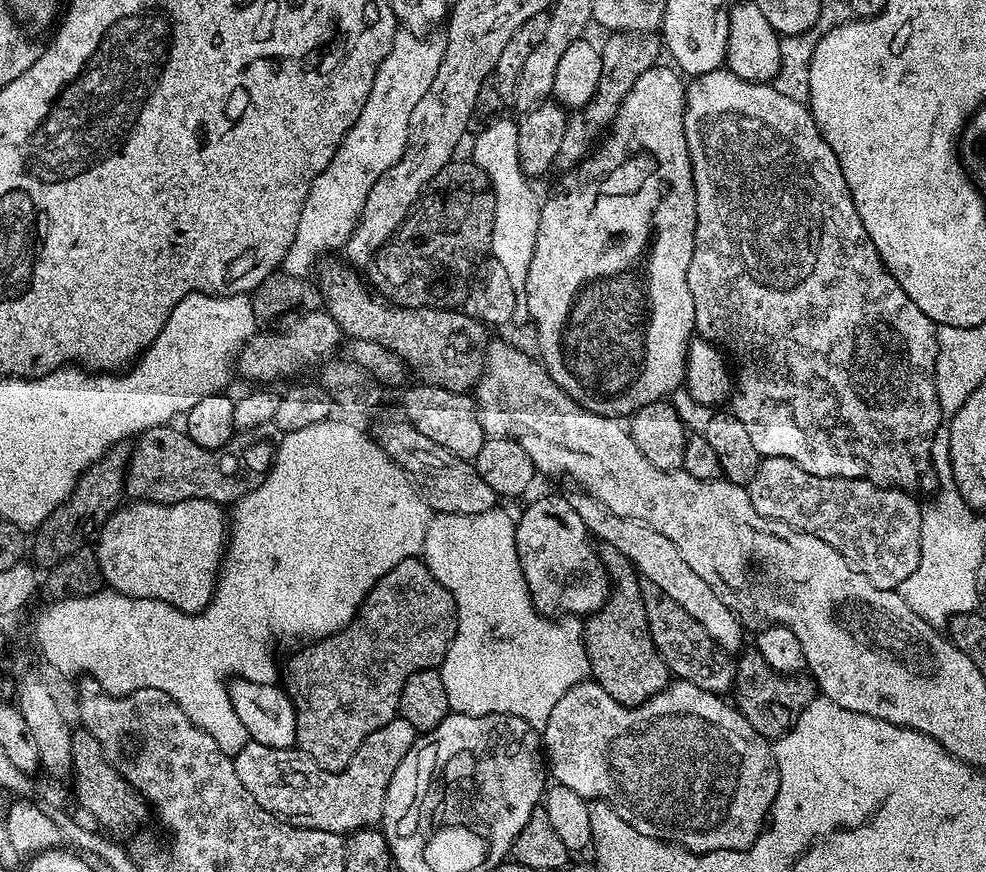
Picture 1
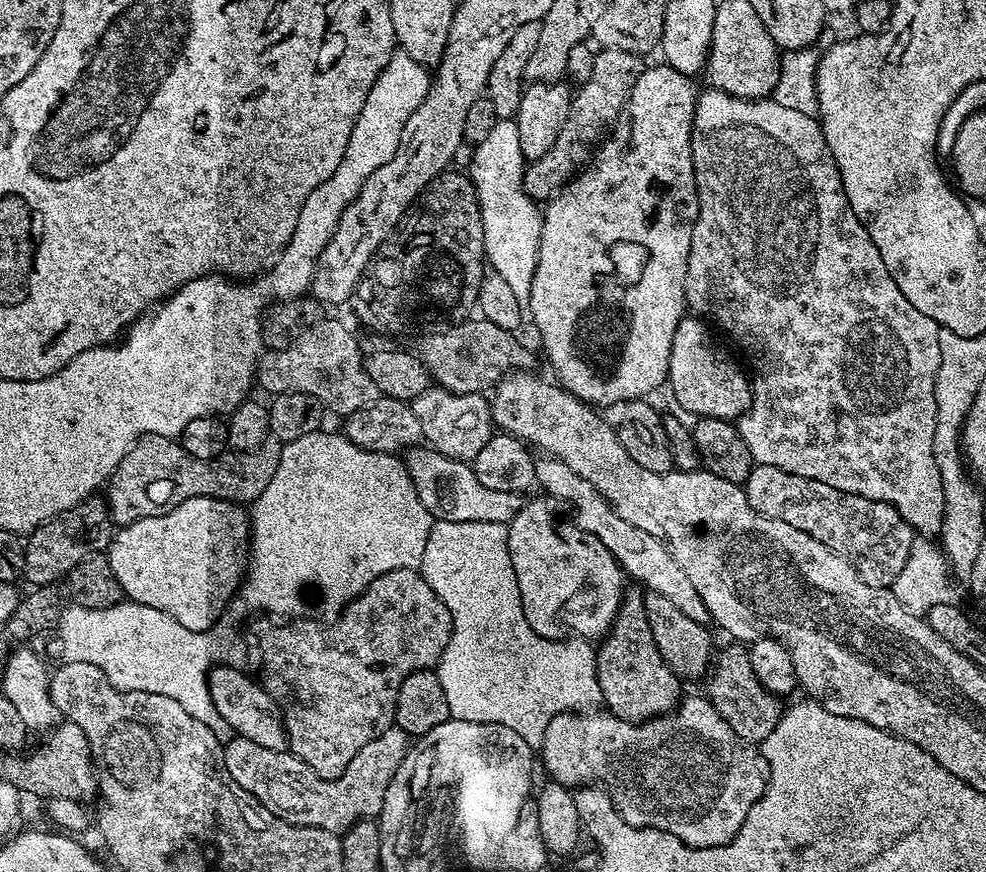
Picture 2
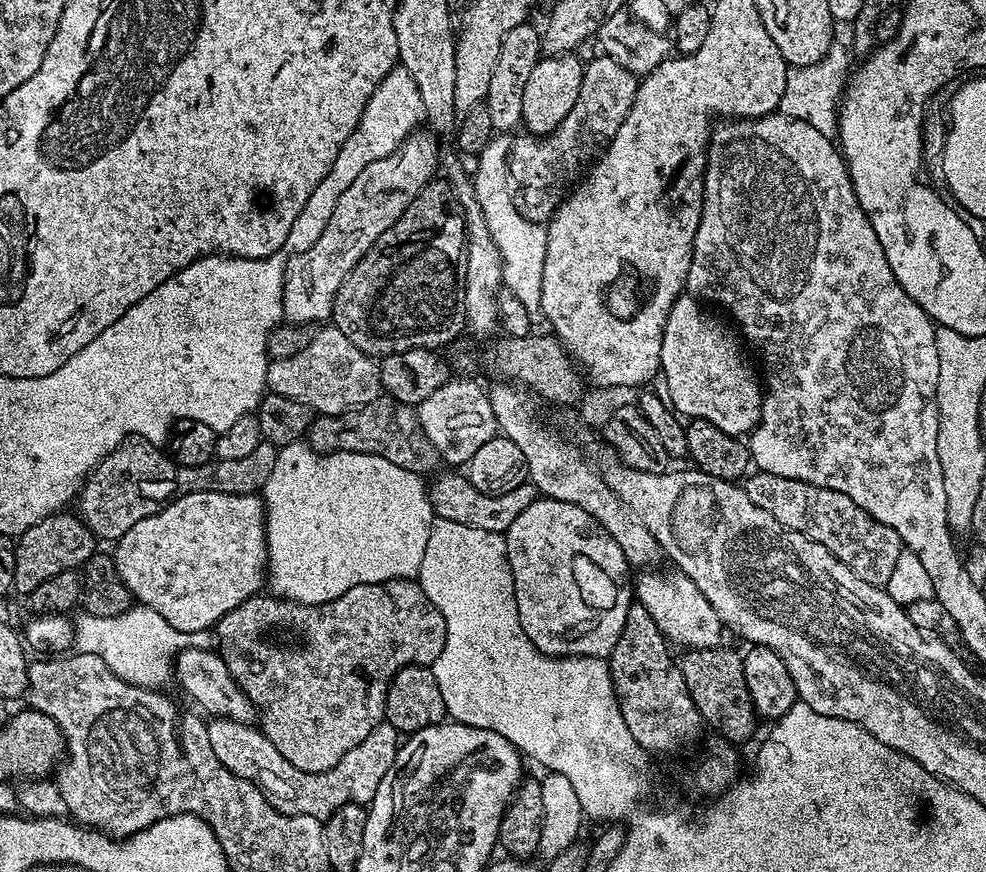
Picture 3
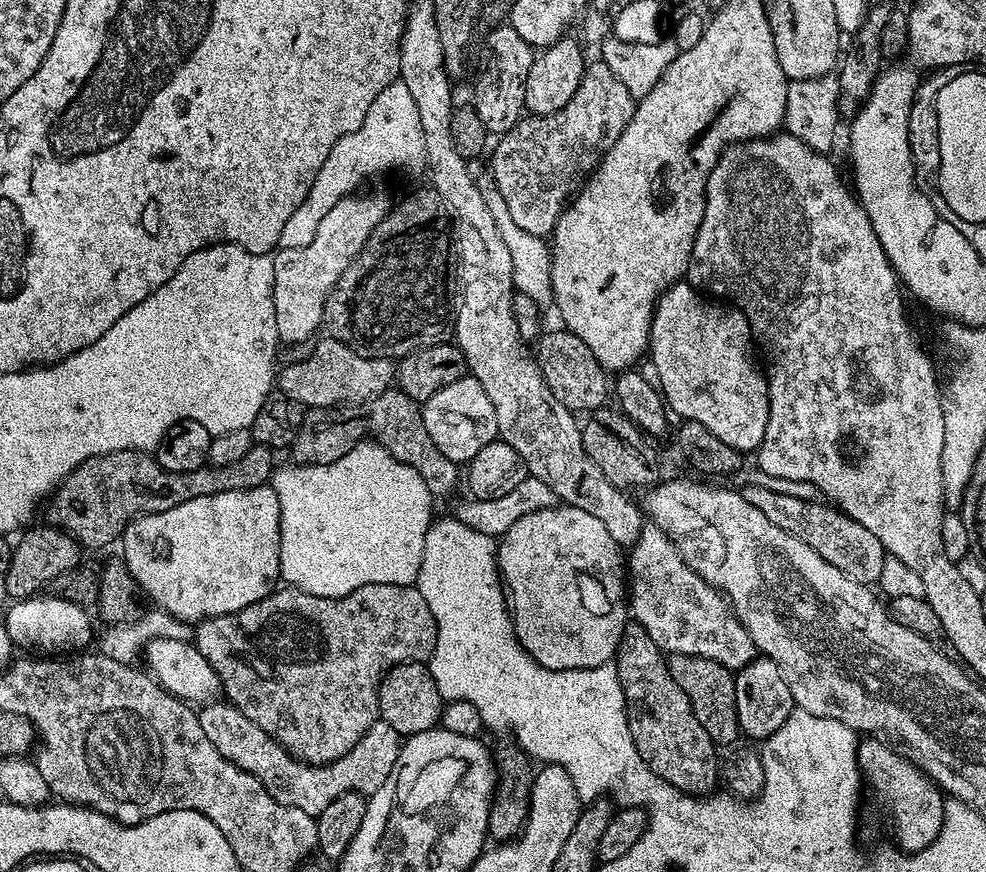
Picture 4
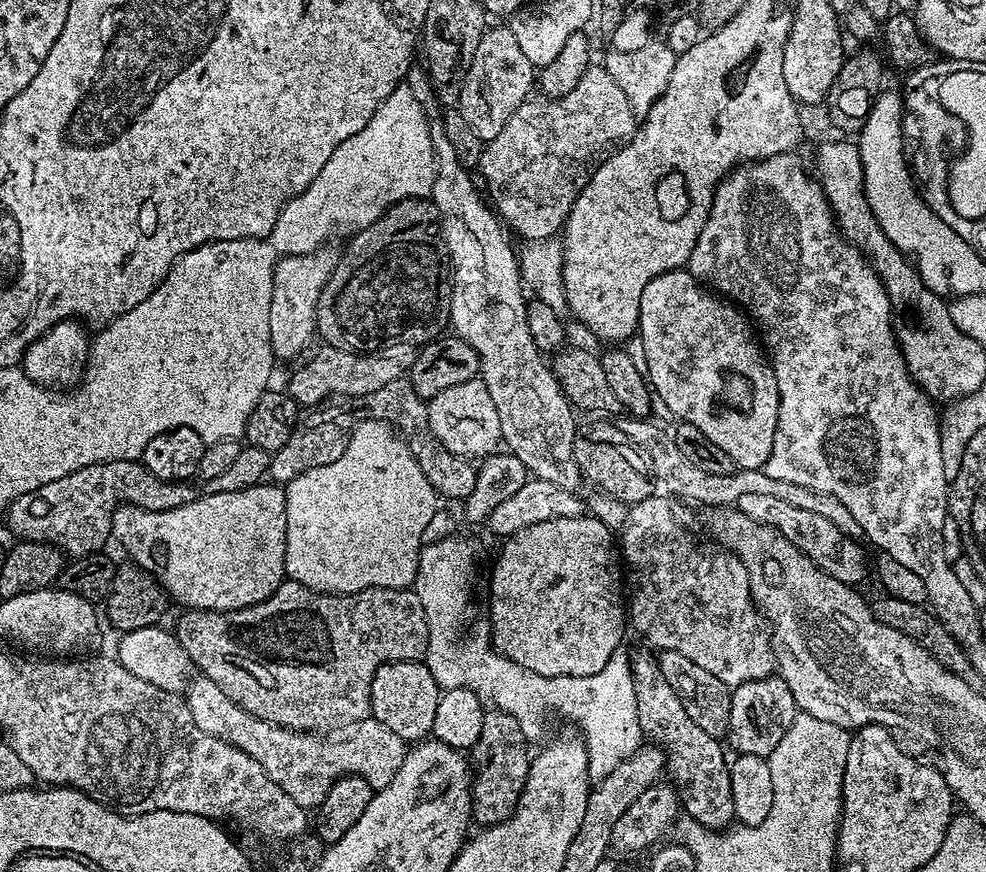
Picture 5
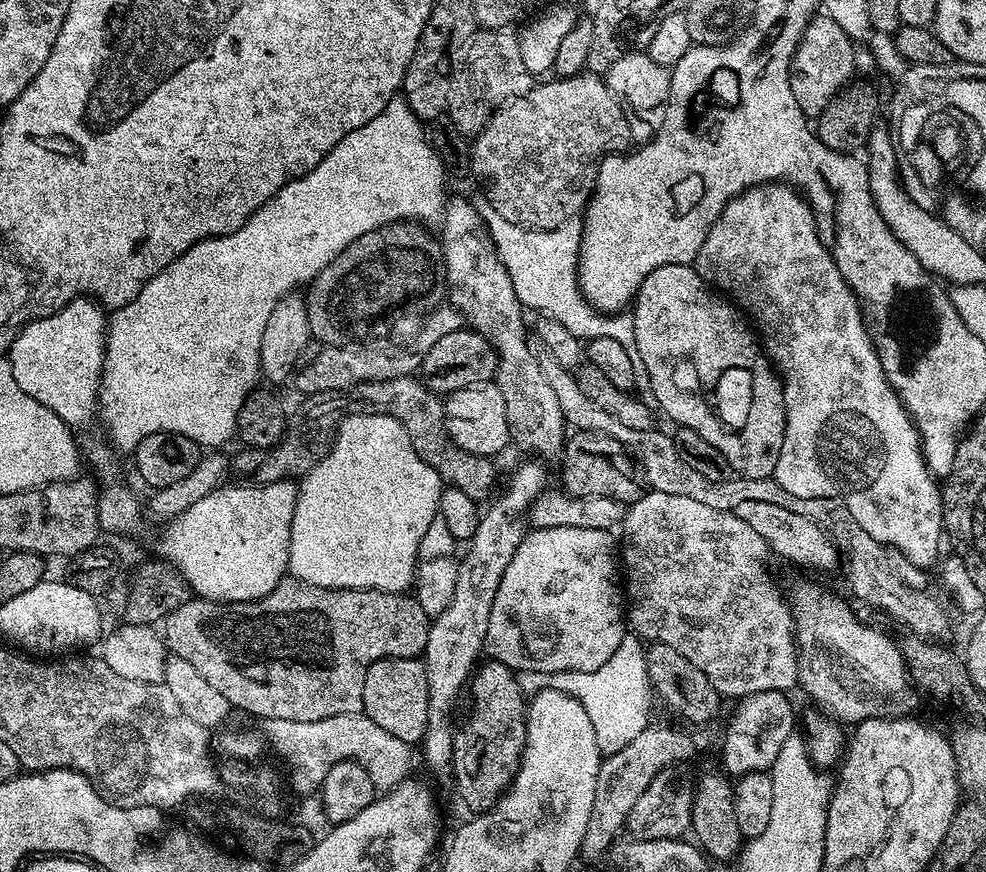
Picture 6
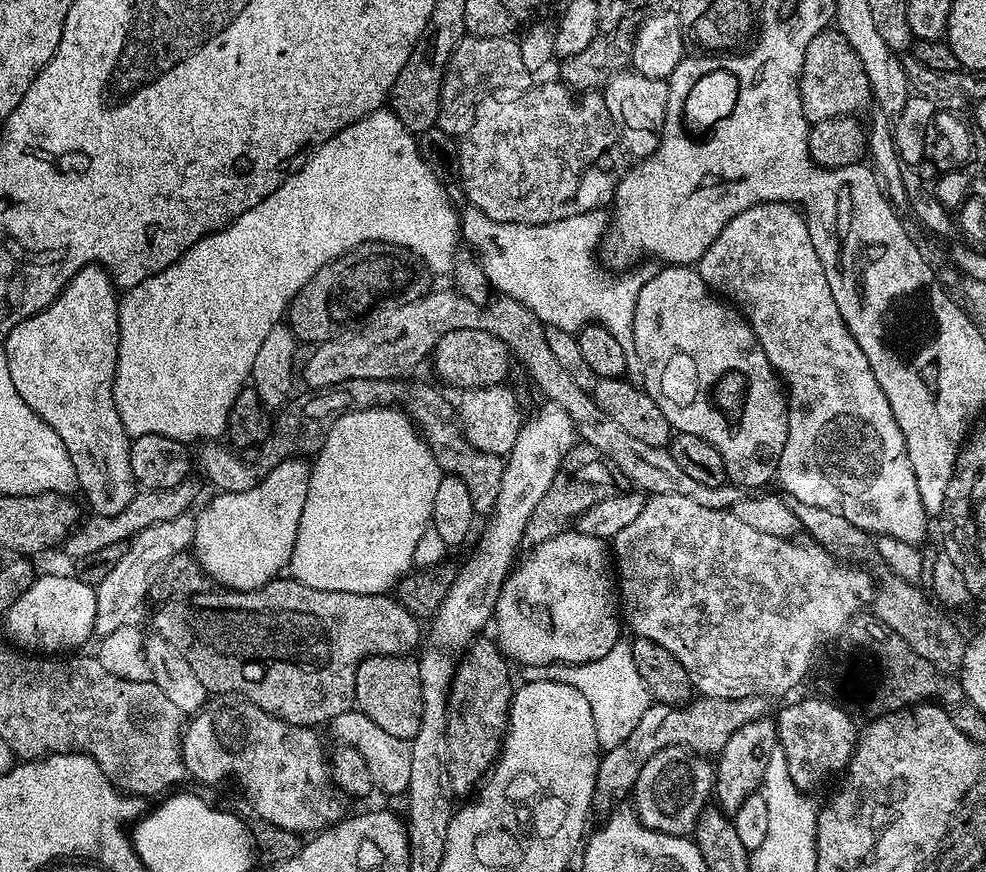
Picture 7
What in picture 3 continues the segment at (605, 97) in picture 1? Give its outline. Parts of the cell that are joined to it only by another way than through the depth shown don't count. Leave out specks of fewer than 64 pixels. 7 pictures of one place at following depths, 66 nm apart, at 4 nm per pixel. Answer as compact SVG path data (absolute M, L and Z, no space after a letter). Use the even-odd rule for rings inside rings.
M607 54L598 56L585 63L582 91L578 94L578 102L574 102L574 110L570 110L570 114L562 118L560 125L548 136L517 135L513 139L511 150L508 151L508 179L514 189L516 205L527 220L532 220L536 224L544 224L551 220L573 185L589 171L590 165L608 147L614 134L618 134L618 126L622 126L622 118L626 118L636 97L637 73L619 64L613 56Z

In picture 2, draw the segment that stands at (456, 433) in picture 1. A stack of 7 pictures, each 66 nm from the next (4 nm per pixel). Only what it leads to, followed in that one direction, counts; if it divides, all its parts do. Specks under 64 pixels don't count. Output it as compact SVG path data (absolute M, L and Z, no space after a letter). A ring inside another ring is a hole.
M430 386L410 403L414 418L418 418L418 426L422 426L423 439L434 451L446 454L446 458L470 462L494 435L492 409L489 401L479 392L458 394L439 386Z

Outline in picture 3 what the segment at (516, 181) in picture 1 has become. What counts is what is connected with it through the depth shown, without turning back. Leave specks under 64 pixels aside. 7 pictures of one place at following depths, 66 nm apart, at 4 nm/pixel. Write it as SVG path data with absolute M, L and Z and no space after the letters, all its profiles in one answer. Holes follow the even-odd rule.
M508 134L493 135L490 143L479 152L474 160L476 176L471 177L476 191L476 201L490 226L490 238L498 246L500 265L504 274L503 287L526 306L526 314L533 318L541 315L542 270L546 266L546 238L548 229L544 224L527 220L518 210L513 189L508 179L508 151L512 148L513 137Z

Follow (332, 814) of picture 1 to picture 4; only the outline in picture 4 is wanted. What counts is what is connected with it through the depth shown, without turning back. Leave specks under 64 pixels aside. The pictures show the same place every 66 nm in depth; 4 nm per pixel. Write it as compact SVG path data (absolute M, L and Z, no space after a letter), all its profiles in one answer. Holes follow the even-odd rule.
M208 702L199 709L198 715L202 731L206 733L206 738L210 738L210 742L214 742L214 750L218 750L218 754L222 754L222 758L226 758L242 770L254 774L254 778L258 778L258 782L262 782L262 786L266 786L268 793L278 802L282 802L286 806L294 806L298 810L306 810L306 814L314 817L319 816L322 810L326 810L326 806L330 806L330 802L334 802L334 798L338 798L342 794L376 792L378 786L382 786L382 782L386 782L386 778L390 778L390 774L396 771L396 759L402 743L402 738L396 733L394 726L379 719L374 726L370 726L370 730L366 730L366 734L362 734L360 741L342 758L338 758L332 764L306 764L303 760L297 760L295 756L292 756L274 738L270 738L270 734L266 734L266 730L262 730L262 726L254 726L254 722L250 722L250 718L246 718L246 714L239 712L234 704Z

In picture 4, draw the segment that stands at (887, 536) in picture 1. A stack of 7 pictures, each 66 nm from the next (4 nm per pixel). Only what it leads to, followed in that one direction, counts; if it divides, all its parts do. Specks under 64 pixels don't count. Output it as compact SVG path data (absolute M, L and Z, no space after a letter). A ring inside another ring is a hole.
M753 484L743 485L742 491L750 506L762 510L762 514L766 514L766 518L770 518L774 526L802 538L802 542L822 554L822 558L826 558L830 566L838 566L838 570L842 570L860 584L872 586L879 581L886 559L882 542L874 534L870 534L866 526L850 519L839 508L820 500L792 498L790 494L775 493L774 490Z

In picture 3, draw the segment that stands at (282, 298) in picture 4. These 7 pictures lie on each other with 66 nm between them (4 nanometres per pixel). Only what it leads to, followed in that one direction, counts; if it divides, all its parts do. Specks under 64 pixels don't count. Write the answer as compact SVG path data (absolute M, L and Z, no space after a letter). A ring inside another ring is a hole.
M417 130L403 140L390 155L386 158L378 158L378 162L370 162L346 190L338 198L334 206L334 214L330 214L330 222L326 222L326 230L322 230L318 242L310 246L310 250L300 252L299 255L291 257L288 263L288 271L284 273L284 320L290 322L293 320L296 324L316 324L328 322L332 319L332 307L334 298L342 286L342 282L358 266L358 262L402 218L406 206L418 198L418 194L425 186L437 175L436 167L440 164L440 148L436 145L436 140L431 136L431 131L423 132Z

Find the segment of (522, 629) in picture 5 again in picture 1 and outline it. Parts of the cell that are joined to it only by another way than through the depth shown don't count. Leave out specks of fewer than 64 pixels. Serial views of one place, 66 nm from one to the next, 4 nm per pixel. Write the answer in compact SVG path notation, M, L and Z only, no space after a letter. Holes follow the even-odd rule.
M567 495L540 496L516 520L516 549L522 566L522 574L528 583L532 603L545 617L567 614L577 618L587 618L597 612L608 599L610 581L600 553L588 527L578 518L578 510L570 506Z

